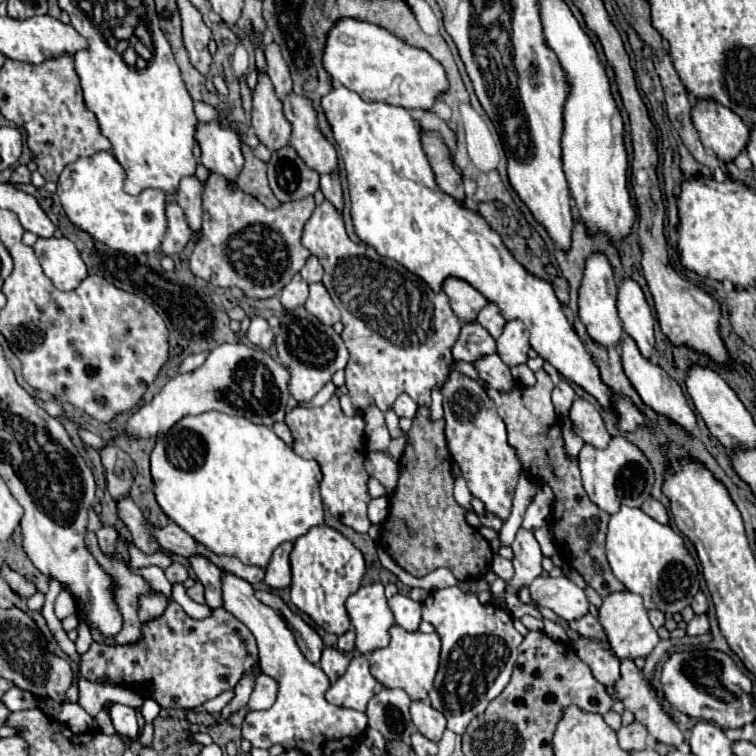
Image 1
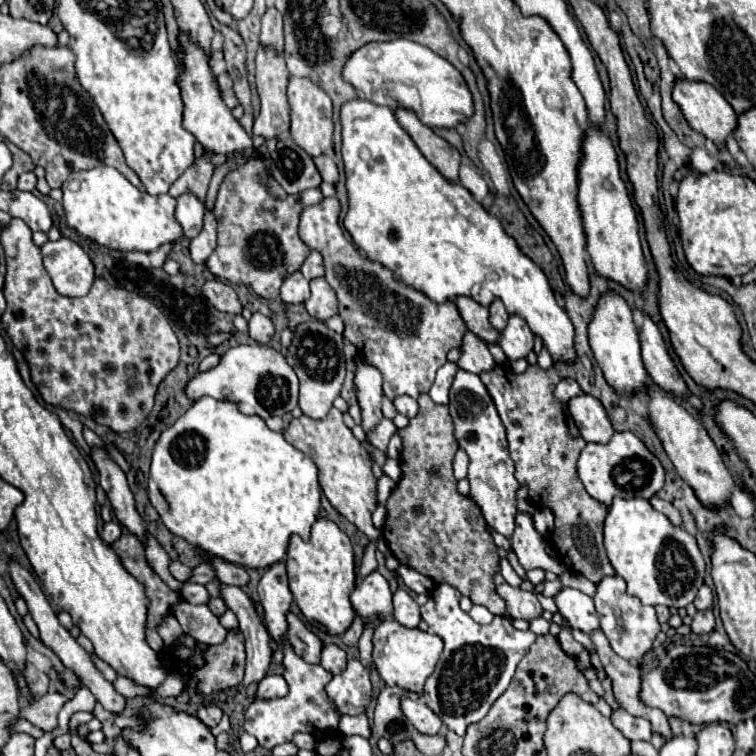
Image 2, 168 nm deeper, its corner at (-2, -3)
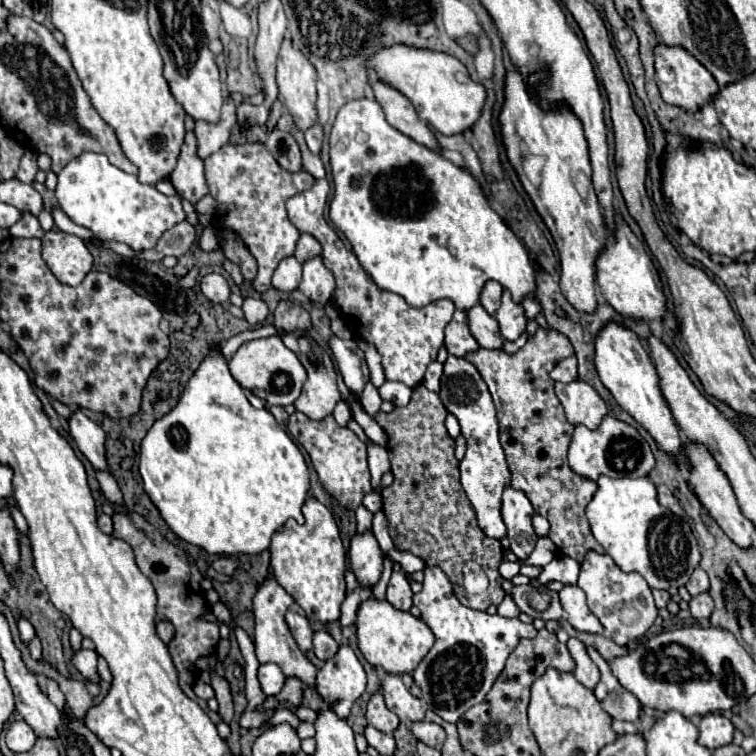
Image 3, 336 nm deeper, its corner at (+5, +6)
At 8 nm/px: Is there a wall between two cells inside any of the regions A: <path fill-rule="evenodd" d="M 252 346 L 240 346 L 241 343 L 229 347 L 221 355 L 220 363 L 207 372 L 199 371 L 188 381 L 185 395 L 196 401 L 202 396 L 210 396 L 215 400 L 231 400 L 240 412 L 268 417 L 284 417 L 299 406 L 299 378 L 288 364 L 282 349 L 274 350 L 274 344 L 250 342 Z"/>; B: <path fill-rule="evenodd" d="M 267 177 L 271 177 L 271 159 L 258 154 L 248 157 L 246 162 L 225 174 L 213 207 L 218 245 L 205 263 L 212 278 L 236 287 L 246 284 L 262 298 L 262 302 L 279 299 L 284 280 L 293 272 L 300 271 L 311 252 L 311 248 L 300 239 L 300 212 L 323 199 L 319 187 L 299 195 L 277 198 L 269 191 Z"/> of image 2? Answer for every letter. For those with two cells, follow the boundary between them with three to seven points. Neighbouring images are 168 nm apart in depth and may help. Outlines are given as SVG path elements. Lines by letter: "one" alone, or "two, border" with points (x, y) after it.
A: one
B: one

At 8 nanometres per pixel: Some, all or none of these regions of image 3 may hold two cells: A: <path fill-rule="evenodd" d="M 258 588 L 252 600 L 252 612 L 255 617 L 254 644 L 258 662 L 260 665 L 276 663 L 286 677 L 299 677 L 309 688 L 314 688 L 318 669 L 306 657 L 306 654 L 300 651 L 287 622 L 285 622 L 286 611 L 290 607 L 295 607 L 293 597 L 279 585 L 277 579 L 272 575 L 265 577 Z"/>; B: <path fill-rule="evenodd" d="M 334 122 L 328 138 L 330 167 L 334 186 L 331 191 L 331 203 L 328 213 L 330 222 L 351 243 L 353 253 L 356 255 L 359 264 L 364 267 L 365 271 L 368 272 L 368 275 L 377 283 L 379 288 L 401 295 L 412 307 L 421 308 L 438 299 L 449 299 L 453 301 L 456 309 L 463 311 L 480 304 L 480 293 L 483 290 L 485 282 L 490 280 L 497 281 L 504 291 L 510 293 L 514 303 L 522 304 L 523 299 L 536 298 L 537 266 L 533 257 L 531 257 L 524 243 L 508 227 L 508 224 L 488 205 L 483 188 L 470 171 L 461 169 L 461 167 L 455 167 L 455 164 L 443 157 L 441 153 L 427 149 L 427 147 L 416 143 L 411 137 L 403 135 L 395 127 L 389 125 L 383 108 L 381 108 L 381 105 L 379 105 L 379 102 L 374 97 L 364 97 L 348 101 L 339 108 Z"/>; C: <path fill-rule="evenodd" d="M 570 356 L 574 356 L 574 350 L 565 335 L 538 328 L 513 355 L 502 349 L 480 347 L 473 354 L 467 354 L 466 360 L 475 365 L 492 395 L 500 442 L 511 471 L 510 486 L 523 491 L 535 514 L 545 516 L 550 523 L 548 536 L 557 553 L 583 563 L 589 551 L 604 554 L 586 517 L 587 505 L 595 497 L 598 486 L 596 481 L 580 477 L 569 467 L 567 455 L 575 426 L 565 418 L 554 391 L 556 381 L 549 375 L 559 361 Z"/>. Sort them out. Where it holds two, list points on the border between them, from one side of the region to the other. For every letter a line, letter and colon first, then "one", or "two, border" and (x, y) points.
A: one
B: one
C: one

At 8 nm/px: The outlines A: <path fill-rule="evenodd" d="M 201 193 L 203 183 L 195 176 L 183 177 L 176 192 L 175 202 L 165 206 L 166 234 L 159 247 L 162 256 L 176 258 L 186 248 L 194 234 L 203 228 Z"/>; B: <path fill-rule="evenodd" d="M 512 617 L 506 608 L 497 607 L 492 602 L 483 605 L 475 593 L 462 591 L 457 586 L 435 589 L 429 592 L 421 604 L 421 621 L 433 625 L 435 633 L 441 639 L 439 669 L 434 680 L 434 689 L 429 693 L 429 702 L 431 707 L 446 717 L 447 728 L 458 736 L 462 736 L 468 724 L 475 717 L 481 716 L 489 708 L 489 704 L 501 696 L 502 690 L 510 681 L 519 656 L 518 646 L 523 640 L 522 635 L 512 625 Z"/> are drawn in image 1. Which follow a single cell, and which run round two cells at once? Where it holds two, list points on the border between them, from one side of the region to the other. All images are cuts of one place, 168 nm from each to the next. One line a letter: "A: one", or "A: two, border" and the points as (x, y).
A: two, border (175, 202), (181, 209), (192, 236)
B: one

